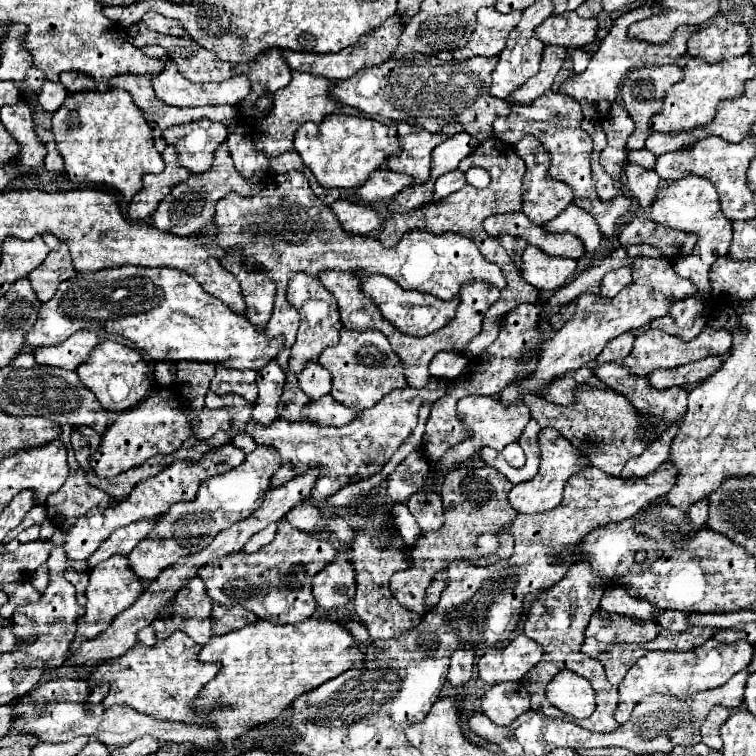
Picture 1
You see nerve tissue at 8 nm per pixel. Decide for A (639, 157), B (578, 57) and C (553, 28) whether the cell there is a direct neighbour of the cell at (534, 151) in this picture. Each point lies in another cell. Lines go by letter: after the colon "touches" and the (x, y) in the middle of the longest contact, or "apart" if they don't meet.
A: apart
B: apart
C: apart

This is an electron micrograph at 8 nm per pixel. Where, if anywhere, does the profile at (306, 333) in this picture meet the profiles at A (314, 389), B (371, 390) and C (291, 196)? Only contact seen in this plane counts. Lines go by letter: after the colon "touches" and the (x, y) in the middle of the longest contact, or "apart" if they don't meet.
A: touches (307, 365)
B: touches (331, 346)
C: touches (295, 273)

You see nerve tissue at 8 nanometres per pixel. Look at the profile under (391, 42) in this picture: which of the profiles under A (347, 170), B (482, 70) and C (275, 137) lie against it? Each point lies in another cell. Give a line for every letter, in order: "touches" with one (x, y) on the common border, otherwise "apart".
A: apart
B: touches (379, 65)
C: touches (315, 74)

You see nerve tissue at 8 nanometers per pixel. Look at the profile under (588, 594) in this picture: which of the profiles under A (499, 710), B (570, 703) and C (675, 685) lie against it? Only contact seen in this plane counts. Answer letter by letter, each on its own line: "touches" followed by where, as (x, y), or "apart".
A: touches (528, 694)
B: touches (578, 675)
C: touches (616, 707)

